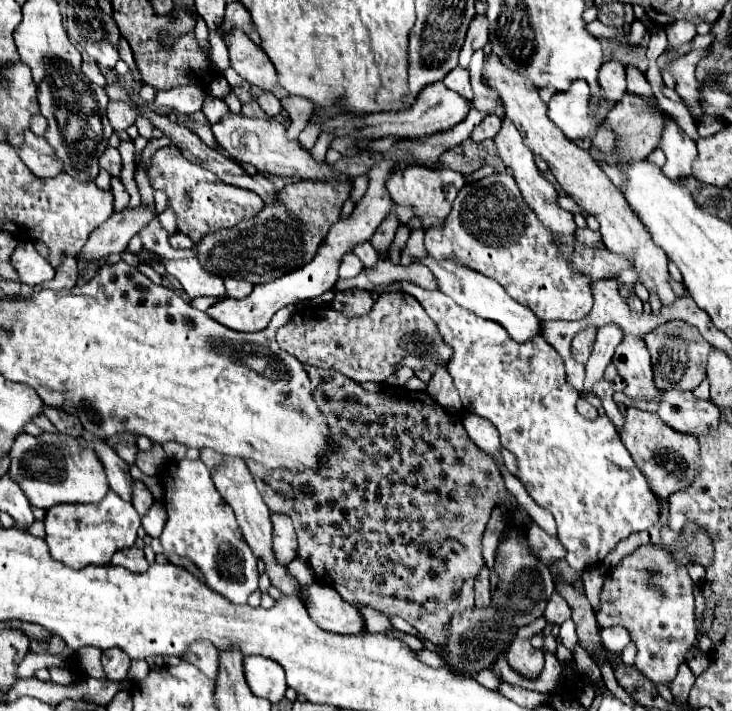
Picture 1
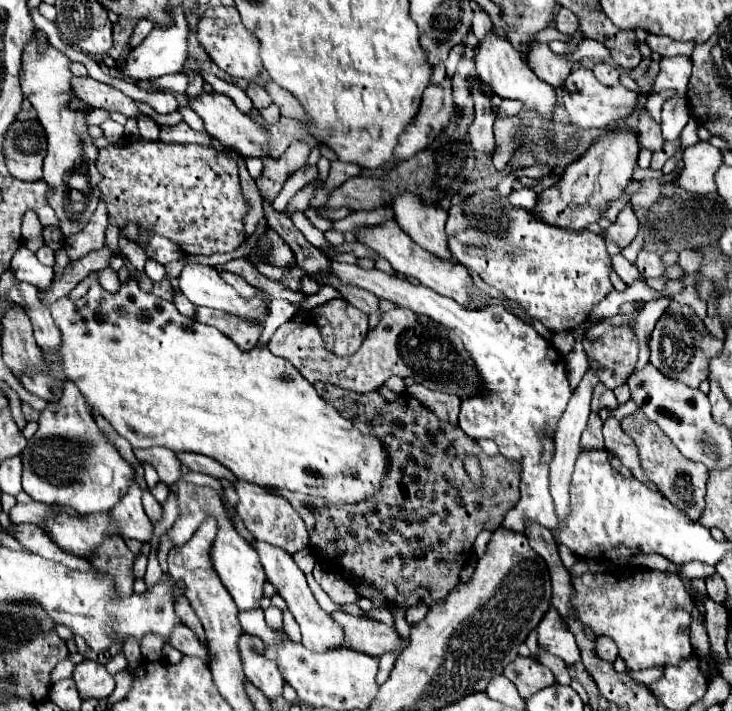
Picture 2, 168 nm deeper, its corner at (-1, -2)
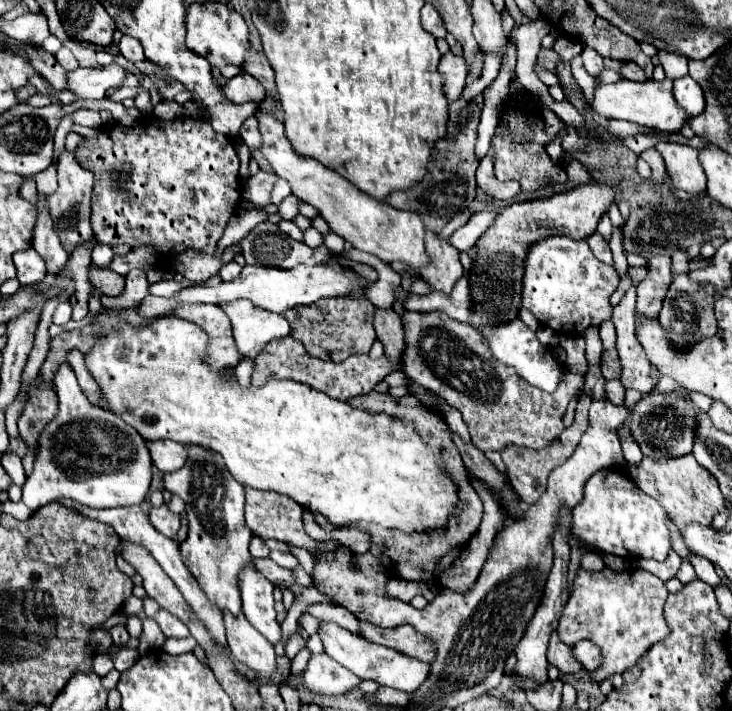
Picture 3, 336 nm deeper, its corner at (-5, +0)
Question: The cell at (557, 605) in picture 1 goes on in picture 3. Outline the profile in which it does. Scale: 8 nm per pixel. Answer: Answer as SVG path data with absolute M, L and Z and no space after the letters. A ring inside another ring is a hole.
M552 633L552 637L550 637L548 663L554 665L562 675L566 675L566 673L578 673L582 669L582 665L572 657L572 647L560 643L558 637L556 637L556 633Z

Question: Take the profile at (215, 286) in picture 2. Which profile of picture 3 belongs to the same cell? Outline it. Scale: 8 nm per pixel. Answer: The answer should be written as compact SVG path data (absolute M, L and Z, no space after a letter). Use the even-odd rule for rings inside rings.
M232 301L222 305L222 311L232 321L234 341L244 357L256 357L270 341L290 335L290 325L282 315L264 311L252 301Z

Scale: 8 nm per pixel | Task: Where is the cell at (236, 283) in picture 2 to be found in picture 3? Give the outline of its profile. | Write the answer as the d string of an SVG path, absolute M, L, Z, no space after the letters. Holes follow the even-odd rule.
M230 261L230 263L226 263L226 265L220 269L220 275L222 275L224 281L232 281L232 279L238 277L240 269L242 269L242 267L240 267L236 261Z

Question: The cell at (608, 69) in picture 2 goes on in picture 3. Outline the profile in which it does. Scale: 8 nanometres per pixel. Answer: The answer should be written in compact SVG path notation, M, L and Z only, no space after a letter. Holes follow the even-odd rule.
M584 47L584 49L582 49L582 61L584 61L586 71L588 71L592 77L596 77L596 75L604 69L602 57L600 57L592 47Z

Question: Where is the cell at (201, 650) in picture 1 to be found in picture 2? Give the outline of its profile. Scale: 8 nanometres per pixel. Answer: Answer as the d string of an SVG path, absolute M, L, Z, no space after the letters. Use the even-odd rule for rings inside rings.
M178 627L176 631L172 631L172 639L168 639L168 643L172 647L176 647L182 655L188 657L200 657L202 661L208 663L208 649L206 645L196 637L196 633L190 627Z

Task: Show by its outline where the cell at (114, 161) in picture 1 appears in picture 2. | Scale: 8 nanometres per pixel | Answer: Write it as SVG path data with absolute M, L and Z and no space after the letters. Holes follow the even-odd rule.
M138 141L126 145L108 145L98 151L96 169L102 173L100 191L108 203L110 221L124 227L128 221L138 221L140 227L148 227L154 233L180 245L184 253L214 255L238 249L244 243L244 217L250 211L248 201L242 195L236 161L210 147L178 145L162 141Z

